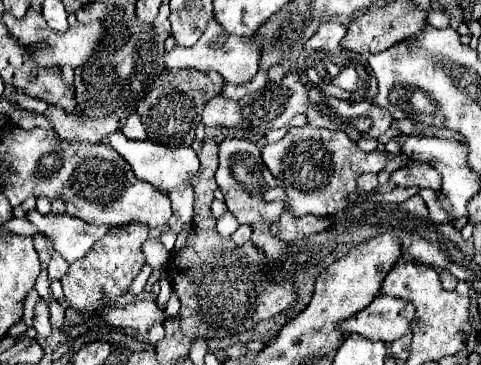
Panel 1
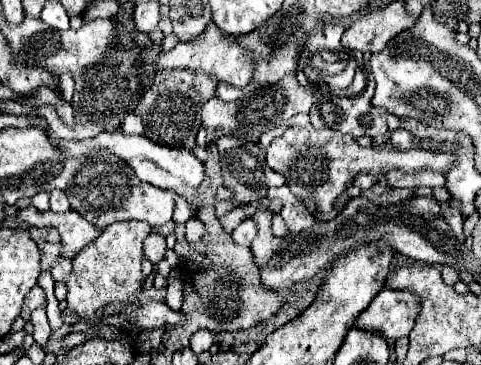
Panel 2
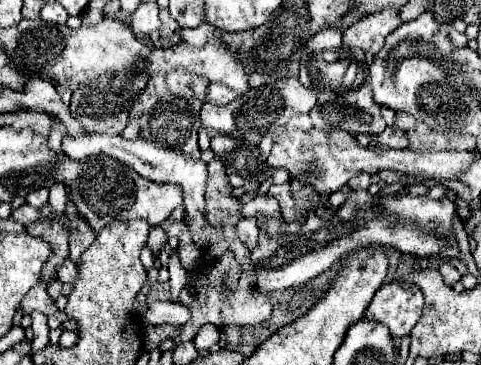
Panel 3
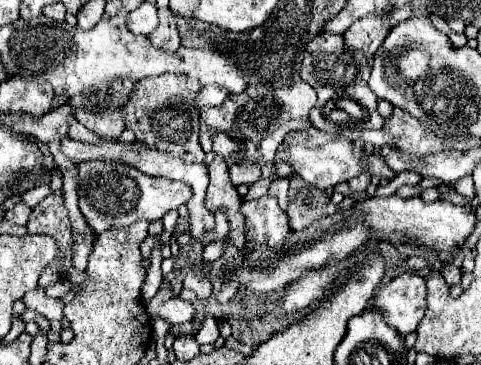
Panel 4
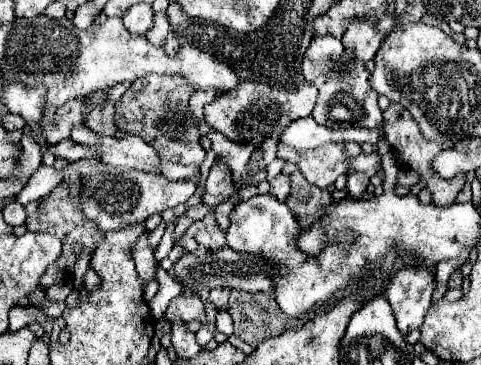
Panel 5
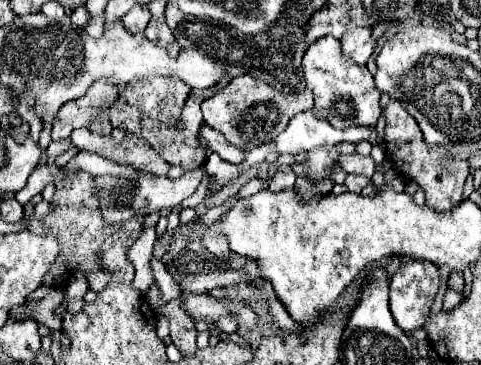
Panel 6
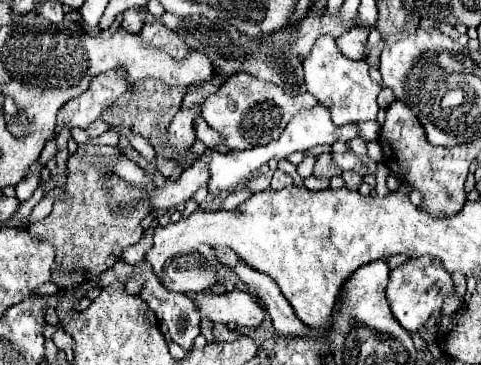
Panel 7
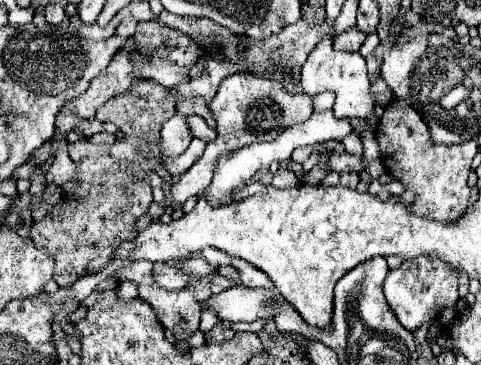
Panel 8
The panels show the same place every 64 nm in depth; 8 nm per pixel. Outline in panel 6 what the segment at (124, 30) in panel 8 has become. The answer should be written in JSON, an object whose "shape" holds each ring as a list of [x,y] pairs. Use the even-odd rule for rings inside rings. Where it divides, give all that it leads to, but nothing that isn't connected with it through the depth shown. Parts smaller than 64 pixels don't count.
{"shape":[[[136,4],[136,6],[122,18],[122,22],[124,22],[126,30],[132,32],[132,34],[144,32],[144,28],[146,28],[148,22],[150,22],[150,10],[148,10],[148,6]]]}

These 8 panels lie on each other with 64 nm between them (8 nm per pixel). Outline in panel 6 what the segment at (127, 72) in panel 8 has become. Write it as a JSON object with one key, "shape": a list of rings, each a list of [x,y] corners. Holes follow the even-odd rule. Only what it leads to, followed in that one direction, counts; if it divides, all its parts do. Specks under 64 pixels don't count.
{"shape":[[[94,82],[88,92],[64,104],[58,112],[58,118],[54,120],[52,126],[52,140],[64,140],[70,138],[70,132],[74,128],[84,128],[88,126],[102,108],[112,106],[112,102],[118,98],[118,88],[108,84],[108,82]]]}

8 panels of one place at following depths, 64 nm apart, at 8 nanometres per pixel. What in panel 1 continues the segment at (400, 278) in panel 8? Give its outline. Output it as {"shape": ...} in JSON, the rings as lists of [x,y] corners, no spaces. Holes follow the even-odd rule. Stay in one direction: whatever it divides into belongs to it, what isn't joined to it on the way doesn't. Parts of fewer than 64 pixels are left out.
{"shape":[[[378,296],[370,306],[338,324],[342,336],[360,334],[368,340],[390,344],[410,330],[414,306],[400,298]]]}

